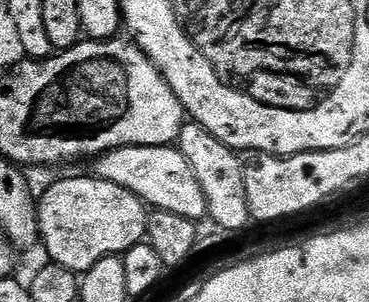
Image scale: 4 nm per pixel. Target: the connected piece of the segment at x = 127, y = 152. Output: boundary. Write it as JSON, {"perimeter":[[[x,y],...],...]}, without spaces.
{"perimeter":[[[119,147],[98,155],[94,160],[95,178],[110,181],[114,185],[122,185],[122,189],[130,189],[149,208],[178,213],[178,217],[203,220],[208,214],[206,197],[202,194],[202,185],[198,185],[198,177],[194,177],[194,169],[190,169],[186,157],[182,157],[179,147]]]}

